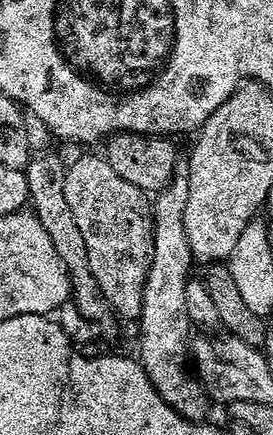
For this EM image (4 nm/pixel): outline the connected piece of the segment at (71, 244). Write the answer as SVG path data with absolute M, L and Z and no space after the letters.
M38 153L31 158L24 172L27 179L27 193L29 206L56 245L56 253L64 265L64 269L70 274L70 299L83 321L98 327L98 331L104 338L110 339L118 331L120 326L114 311L108 305L104 293L100 293L100 285L96 285L96 277L92 277L92 269L88 265L88 249L84 249L84 236L80 234L80 228L72 217L72 209L68 206L68 200L64 198L64 177L67 164L53 153Z

